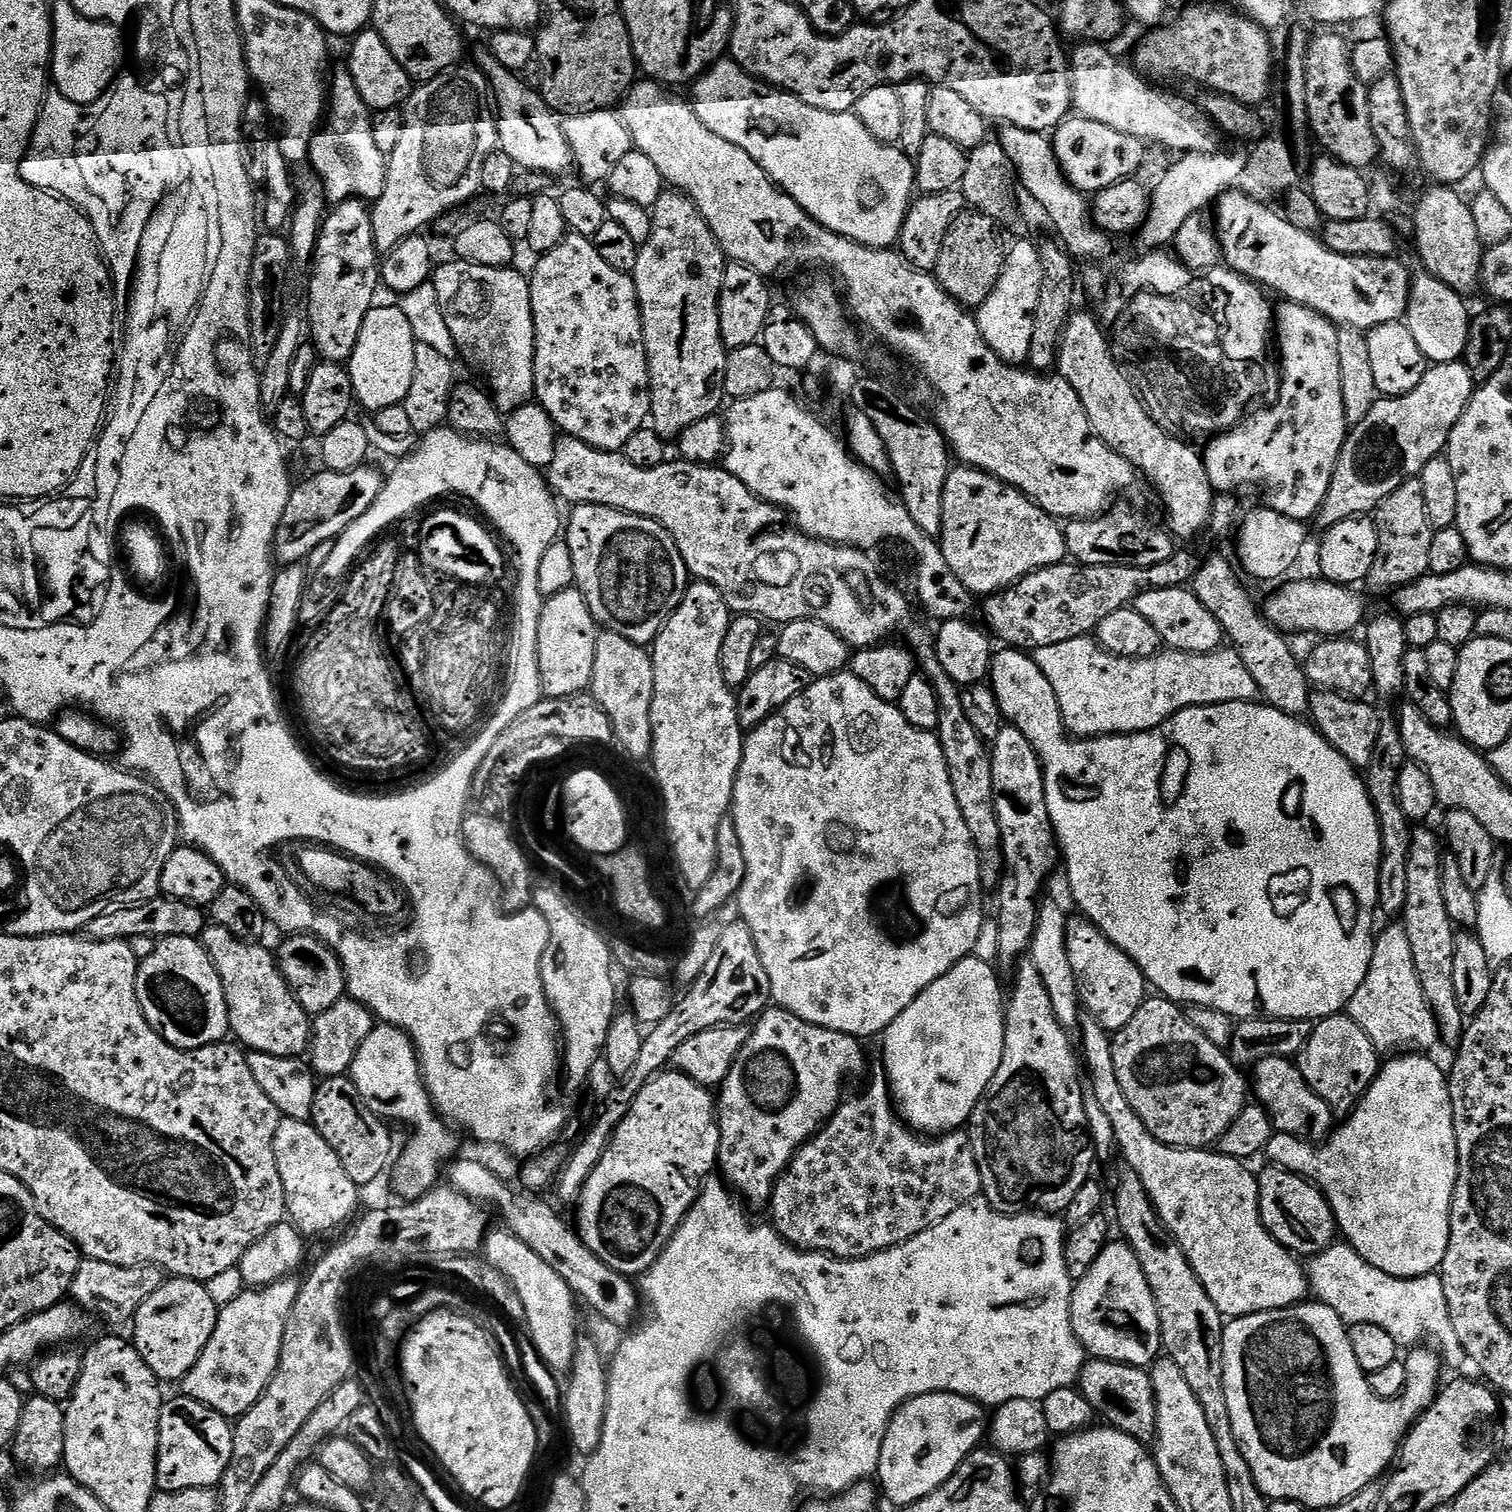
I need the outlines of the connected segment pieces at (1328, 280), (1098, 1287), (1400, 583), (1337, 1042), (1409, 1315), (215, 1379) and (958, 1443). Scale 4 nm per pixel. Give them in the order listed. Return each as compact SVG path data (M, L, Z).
M1239 190L1223 192L1214 204L1216 233L1224 251L1223 263L1240 276L1259 284L1273 293L1281 292L1285 301L1302 304L1322 314L1333 324L1343 328L1367 330L1380 324L1403 321L1408 309L1413 273L1396 256L1347 256L1334 254L1319 235L1298 230L1279 211L1263 200L1258 200Z
M1109 1242L1102 1254L1098 1254L1098 1262L1094 1262L1090 1270L1086 1270L1081 1280L1075 1281L1072 1290L1072 1325L1074 1334L1089 1357L1147 1369L1156 1363L1162 1352L1158 1306L1150 1290L1150 1282L1146 1280L1146 1274L1138 1260L1138 1254L1127 1242L1119 1243Z
M1418 478L1398 486L1394 494L1377 506L1374 523L1378 534L1378 554L1374 558L1374 566L1370 566L1367 587L1376 592L1391 593L1429 575L1430 542L1434 529L1426 518L1426 497L1422 495L1422 482Z
M1337 1014L1313 1023L1308 1044L1295 1057L1294 1063L1302 1078L1306 1078L1310 1090L1314 1090L1334 1114L1350 1114L1380 1073L1382 1056L1358 1022L1346 1014Z
M1337 1242L1331 1248L1321 1252L1320 1255L1311 1257L1307 1261L1306 1271L1310 1292L1319 1303L1330 1306L1334 1314L1338 1314L1345 1325L1361 1324L1370 1322L1370 1326L1378 1326L1394 1338L1397 1346L1404 1350L1411 1350L1423 1345L1427 1336L1432 1336L1431 1343L1438 1349L1441 1357L1452 1368L1469 1367L1470 1361L1462 1342L1458 1342L1458 1333L1454 1331L1454 1322L1450 1322L1450 1310L1446 1306L1446 1290L1442 1286L1439 1275L1415 1276L1407 1280L1401 1276L1391 1276L1366 1262L1353 1250L1347 1242Z
M289 1278L268 1284L264 1288L245 1290L238 1298L234 1298L234 1302L223 1305L216 1317L214 1334L210 1334L210 1342L206 1342L198 1362L184 1376L183 1395L202 1402L208 1408L226 1417L245 1416L250 1406L254 1406L254 1402L262 1398L270 1378L274 1378L274 1370L282 1354L282 1334L286 1330L286 1322L290 1318L292 1307L299 1293L300 1284L295 1279Z
M931 1392L906 1401L892 1415L876 1467L883 1499L902 1510L942 1487L965 1458L981 1447L980 1439L986 1436L984 1412L985 1405L949 1392Z

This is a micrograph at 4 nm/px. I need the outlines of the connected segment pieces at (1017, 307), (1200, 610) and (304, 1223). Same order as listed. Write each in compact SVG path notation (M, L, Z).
M1020 240L1013 248L1011 245L1007 249L1004 269L998 278L998 286L994 286L990 298L986 298L986 302L982 302L982 306L975 309L976 325L986 346L990 346L990 350L999 354L1006 364L1023 365L1030 354L1030 341L1034 334L1034 310L1038 306L1038 286L1042 286L1042 262L1039 247L1035 243L1032 245L1028 240Z
M1187 587L1167 588L1166 590L1154 590L1138 594L1134 606L1154 630L1158 630L1161 641L1173 652L1193 652L1194 654L1206 654L1215 652L1225 643L1226 637L1218 618L1198 602L1198 598Z
M281 1119L272 1145L274 1146L274 1162L278 1162L278 1174L282 1174L282 1190L286 1194L288 1207L286 1216L291 1223L295 1224L301 1236L305 1238L324 1236L327 1232L342 1227L348 1219L351 1221L357 1215L356 1207L360 1204L361 1189L350 1178L350 1174L346 1174L346 1169L342 1166L338 1154L330 1150L330 1142L326 1142L326 1138L318 1134L318 1130L311 1122Z

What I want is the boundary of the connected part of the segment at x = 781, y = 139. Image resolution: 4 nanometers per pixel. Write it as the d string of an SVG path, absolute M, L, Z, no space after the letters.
M728 58L721 59L713 64L703 76L693 83L692 87L694 87L692 92L694 96L694 98L692 97L693 112L703 122L703 125L712 130L714 134L718 134L720 138L742 147L746 154L750 154L750 158L754 158L766 170L768 176L777 184L777 187L780 187L788 196L794 198L794 202L798 202L798 206L802 206L802 210L806 210L811 214L823 228L839 236L850 238L856 244L865 244L867 248L892 248L899 241L902 222L906 218L909 208L912 207L912 201L916 192L917 165L913 157L904 149L897 145L878 142L870 134L869 128L857 118L853 111L832 112L818 110L817 107L812 107L808 103L802 102L798 97L790 95L788 92L773 89L769 85L757 81L755 77L749 76L737 62Z

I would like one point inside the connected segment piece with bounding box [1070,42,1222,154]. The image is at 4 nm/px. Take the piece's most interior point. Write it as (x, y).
(1105, 90)

